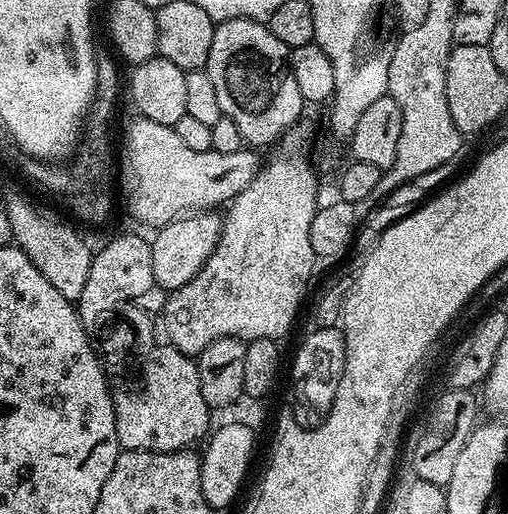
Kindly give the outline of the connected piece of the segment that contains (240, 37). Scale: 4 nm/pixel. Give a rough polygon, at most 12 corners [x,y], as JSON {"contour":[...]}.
{"contour":[[224,19],[204,69],[251,148],[277,144],[304,100],[284,41]]}

